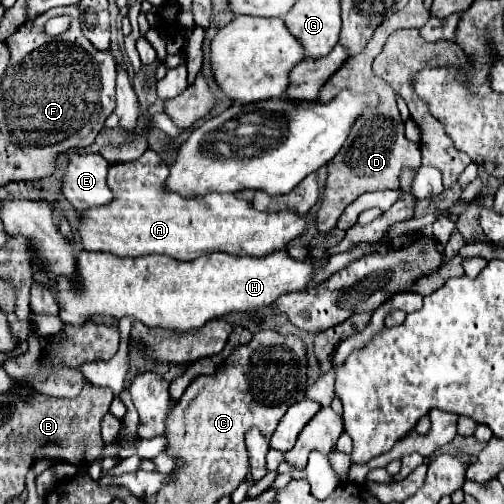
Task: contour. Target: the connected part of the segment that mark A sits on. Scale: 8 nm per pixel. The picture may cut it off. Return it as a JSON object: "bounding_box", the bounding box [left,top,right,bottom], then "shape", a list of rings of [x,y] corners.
{"bounding_box":[77,149,305,261],"shape":[[[147,149],[139,159],[129,163],[119,163],[109,167],[107,185],[113,191],[113,201],[101,207],[87,209],[79,223],[77,233],[83,243],[85,251],[109,251],[113,255],[125,257],[141,257],[141,255],[169,255],[179,261],[193,261],[207,253],[229,253],[235,257],[265,257],[275,251],[281,251],[291,239],[301,235],[305,231],[305,217],[299,217],[291,211],[279,211],[279,213],[257,213],[251,209],[249,201],[243,201],[235,195],[227,193],[211,193],[207,197],[201,197],[199,201],[187,201],[179,197],[177,193],[165,193],[163,191],[165,181],[165,161],[153,151]]]}

